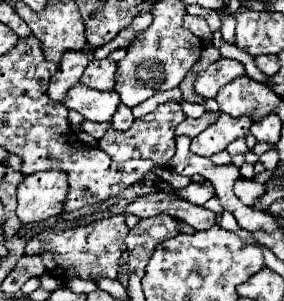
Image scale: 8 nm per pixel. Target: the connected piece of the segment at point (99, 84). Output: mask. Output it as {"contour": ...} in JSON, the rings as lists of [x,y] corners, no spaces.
{"contour":[[[112,59],[90,61],[80,77],[80,83],[98,91],[110,91],[114,89],[114,73],[116,73],[116,63]]]}

